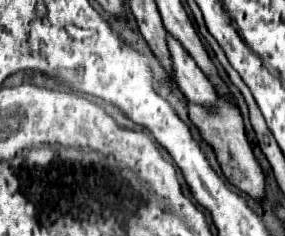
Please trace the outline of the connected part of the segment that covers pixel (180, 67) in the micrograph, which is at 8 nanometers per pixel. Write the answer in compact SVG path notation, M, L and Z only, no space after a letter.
M166 32L166 44L170 50L170 60L172 60L172 70L174 70L174 80L178 90L186 96L190 102L200 102L200 104L214 104L216 92L208 78L204 76L202 70L198 70L198 64L194 58L188 56L188 52L182 48L182 44Z

